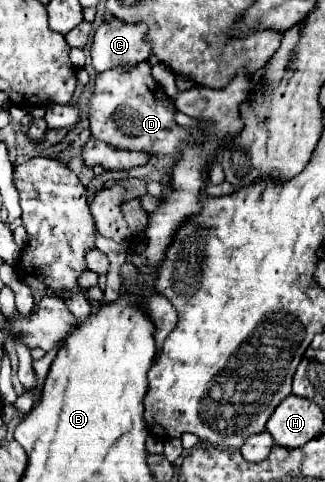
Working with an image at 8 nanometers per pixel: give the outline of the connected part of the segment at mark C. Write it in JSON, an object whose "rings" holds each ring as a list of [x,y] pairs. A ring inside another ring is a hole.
{"rings":[[[117,18],[105,22],[93,36],[91,62],[97,72],[105,72],[115,66],[133,68],[147,62],[151,46],[145,42],[147,24],[125,24]]]}

